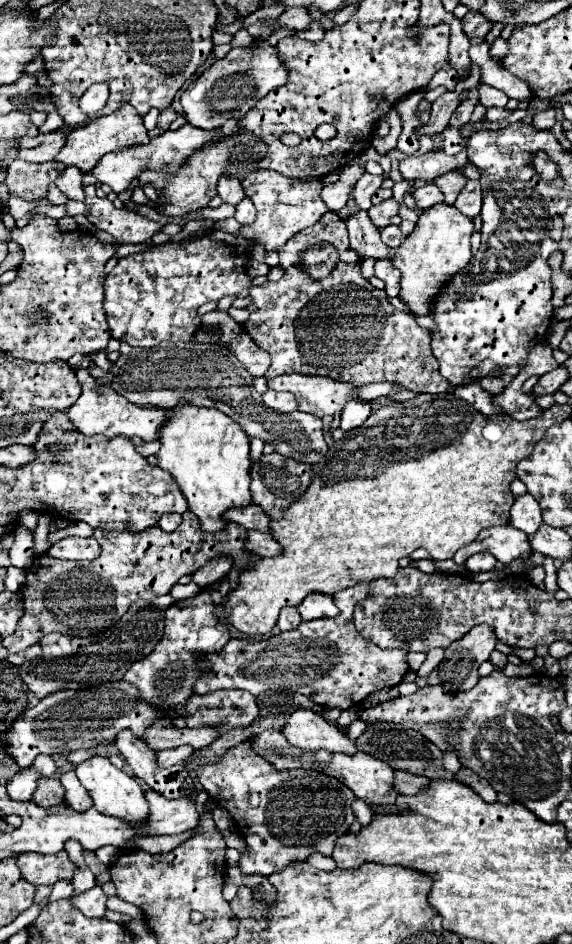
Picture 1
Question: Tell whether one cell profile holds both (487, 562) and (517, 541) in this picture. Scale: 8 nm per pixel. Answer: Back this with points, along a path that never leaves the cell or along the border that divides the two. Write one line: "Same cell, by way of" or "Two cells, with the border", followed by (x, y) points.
Two cells, with the border (464, 565), (470, 556), (480, 552), (489, 552), (499, 561)

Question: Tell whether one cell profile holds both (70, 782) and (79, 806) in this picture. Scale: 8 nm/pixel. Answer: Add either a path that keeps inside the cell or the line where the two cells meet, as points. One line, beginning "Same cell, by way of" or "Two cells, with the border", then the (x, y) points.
Same cell, by way of (75, 795)

